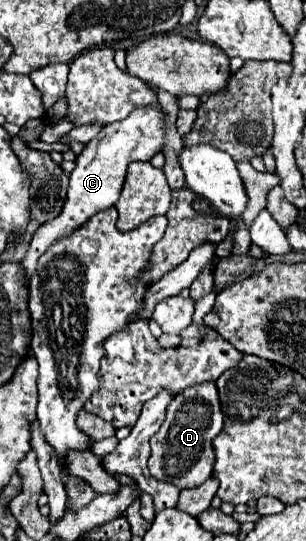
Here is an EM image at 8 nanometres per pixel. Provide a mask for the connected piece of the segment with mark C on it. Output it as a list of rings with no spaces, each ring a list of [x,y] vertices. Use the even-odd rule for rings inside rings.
[[[152,107],[150,109],[136,109],[126,119],[116,121],[112,125],[104,125],[102,131],[92,141],[86,143],[82,153],[76,157],[74,171],[70,173],[68,195],[66,195],[66,201],[64,201],[64,207],[62,207],[60,215],[56,219],[50,219],[48,223],[42,223],[36,229],[36,233],[32,235],[32,241],[28,245],[28,251],[26,251],[24,259],[20,261],[20,267],[26,273],[24,287],[28,287],[30,275],[32,275],[32,271],[36,271],[36,261],[40,259],[40,255],[44,255],[44,251],[48,251],[48,247],[52,247],[52,243],[56,243],[56,239],[62,239],[64,235],[70,235],[72,231],[80,229],[80,225],[84,225],[92,215],[96,215],[96,211],[104,211],[104,209],[116,205],[116,201],[120,197],[120,191],[122,191],[122,185],[124,185],[124,179],[126,179],[126,167],[132,161],[140,161],[140,159],[148,159],[150,161],[162,149],[162,145],[164,145],[164,113],[160,109],[152,109]]]

